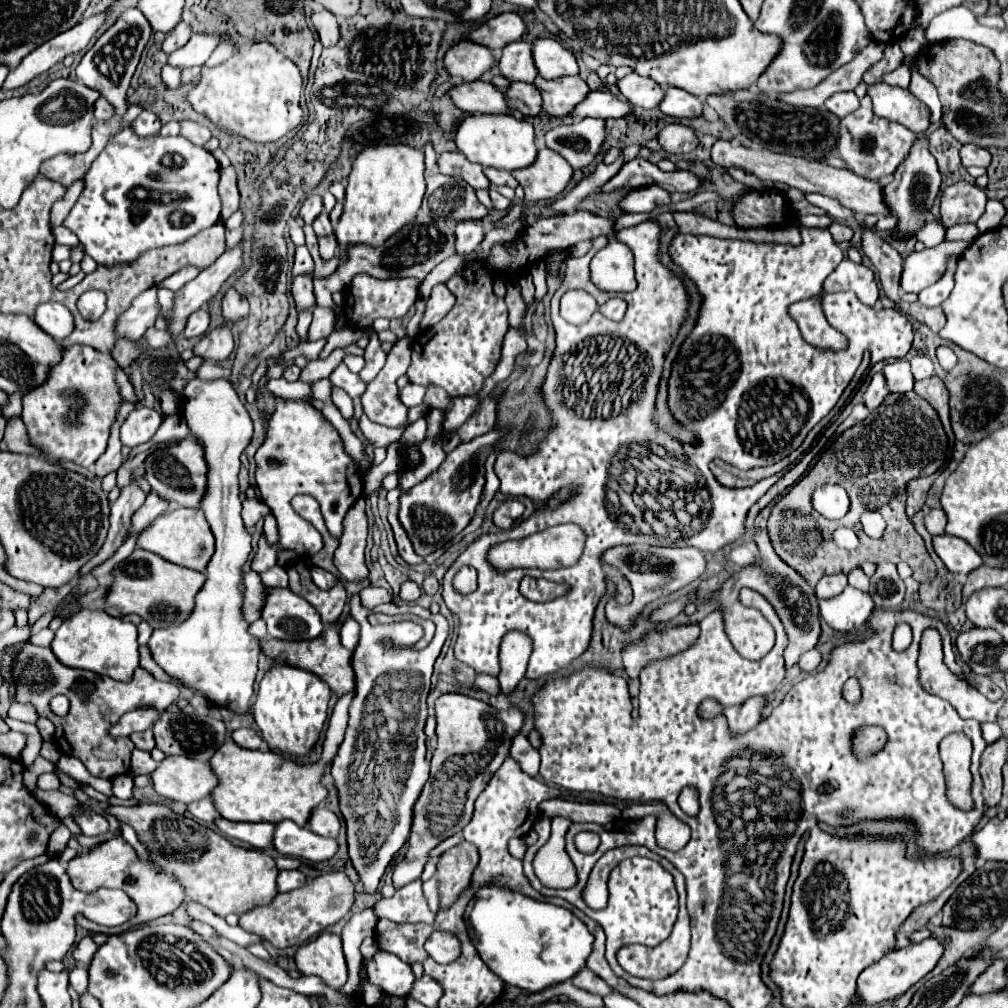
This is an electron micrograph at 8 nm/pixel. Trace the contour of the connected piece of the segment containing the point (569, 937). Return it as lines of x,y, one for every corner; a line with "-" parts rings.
494,884
478,888
466,908
464,919
467,924
470,922
472,944
486,966
506,984
530,992
540,992
550,984
570,980
584,968
586,958
592,952
594,936
570,910
538,902

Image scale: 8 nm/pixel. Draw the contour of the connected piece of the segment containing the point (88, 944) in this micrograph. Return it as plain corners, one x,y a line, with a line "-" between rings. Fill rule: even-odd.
84,936
84,938
76,944
76,948
72,950
72,956
74,956
74,960
76,960
76,966
88,968
90,960
92,960
92,956
94,956
94,952
96,952
96,948
98,948
98,946
94,944
92,936

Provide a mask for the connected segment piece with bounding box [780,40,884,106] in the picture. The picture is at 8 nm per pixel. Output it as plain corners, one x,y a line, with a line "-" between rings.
872,40
862,52
858,52
858,56
854,56
854,60
838,68
834,74
822,80
816,88
782,94
780,100
786,100
788,104
794,104
794,106
822,106
832,94
840,90
854,90
860,84
862,74
882,58
882,50
884,50
884,44

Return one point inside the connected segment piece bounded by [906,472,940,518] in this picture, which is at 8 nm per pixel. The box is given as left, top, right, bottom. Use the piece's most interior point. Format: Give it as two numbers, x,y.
918,489

